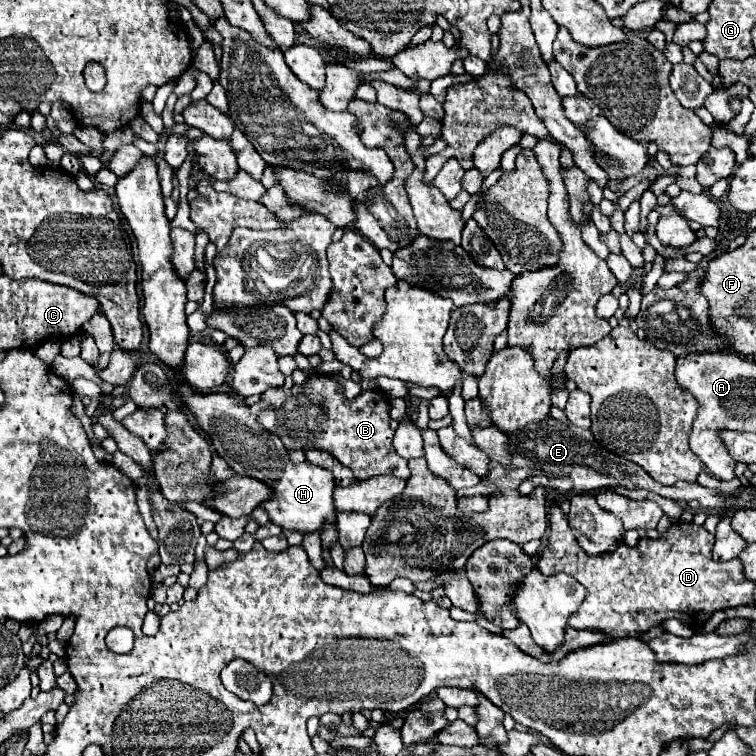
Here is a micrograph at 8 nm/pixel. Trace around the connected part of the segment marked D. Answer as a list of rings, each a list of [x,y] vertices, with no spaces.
[[[557,503],[549,507],[549,529],[547,543],[537,553],[539,571],[545,575],[569,573],[587,589],[585,601],[567,621],[573,629],[595,627],[613,637],[629,637],[645,633],[671,617],[683,617],[697,627],[697,621],[703,625],[719,609],[753,605],[753,581],[745,579],[741,561],[715,563],[711,554],[715,536],[701,525],[677,521],[655,541],[641,539],[635,549],[621,543],[613,555],[595,557],[581,551]]]

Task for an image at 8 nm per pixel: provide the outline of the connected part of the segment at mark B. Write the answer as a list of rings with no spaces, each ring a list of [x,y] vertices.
[[[327,375],[309,377],[303,385],[293,389],[273,389],[261,395],[263,401],[271,403],[271,411],[259,415],[259,423],[281,437],[287,449],[323,449],[337,457],[345,467],[353,471],[357,479],[369,479],[375,475],[395,475],[409,479],[407,461],[401,459],[393,449],[393,429],[389,427],[389,405],[387,393],[363,391],[353,401],[347,401],[337,381]]]

